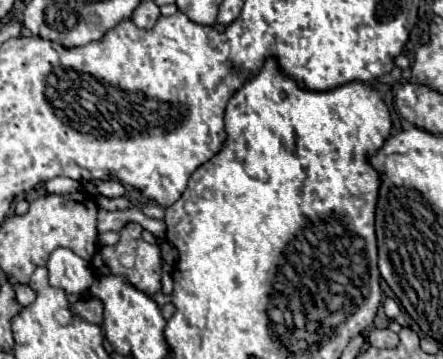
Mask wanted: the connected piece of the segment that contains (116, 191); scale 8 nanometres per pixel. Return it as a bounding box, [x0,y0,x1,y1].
[96,180,124,198]

